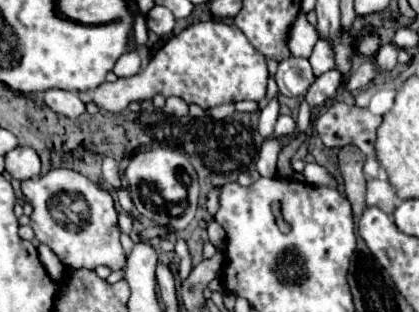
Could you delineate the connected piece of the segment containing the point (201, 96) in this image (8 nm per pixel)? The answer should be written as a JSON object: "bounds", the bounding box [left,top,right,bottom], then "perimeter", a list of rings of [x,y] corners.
{"bounds":[93,20,267,112],"perimeter":[[[207,20],[193,24],[171,38],[139,74],[99,84],[93,90],[93,102],[107,112],[121,112],[129,102],[141,102],[155,94],[163,94],[165,98],[179,96],[187,104],[195,102],[201,108],[239,100],[259,102],[267,92],[267,78],[267,60],[255,52],[243,32],[229,22]]]}

